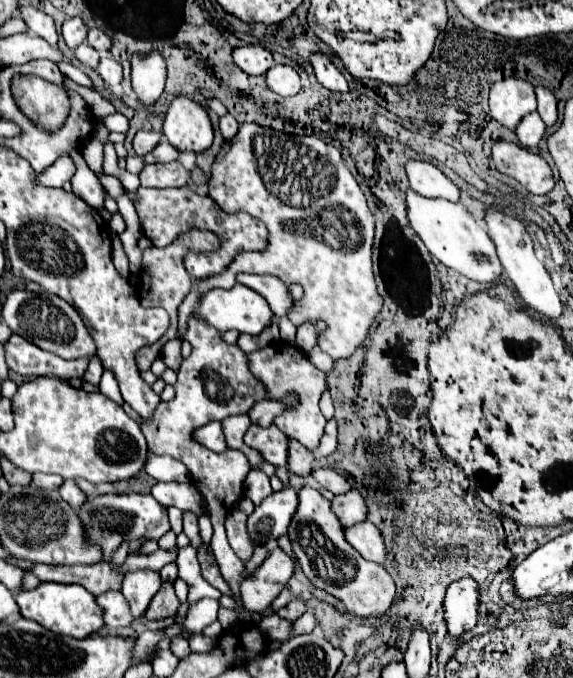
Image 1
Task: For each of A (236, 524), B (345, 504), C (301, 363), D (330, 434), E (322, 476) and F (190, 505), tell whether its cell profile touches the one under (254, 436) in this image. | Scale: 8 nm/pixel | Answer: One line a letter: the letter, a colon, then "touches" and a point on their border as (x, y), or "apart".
A: apart
B: apart
C: touches (280, 429)
D: apart
E: apart
F: apart

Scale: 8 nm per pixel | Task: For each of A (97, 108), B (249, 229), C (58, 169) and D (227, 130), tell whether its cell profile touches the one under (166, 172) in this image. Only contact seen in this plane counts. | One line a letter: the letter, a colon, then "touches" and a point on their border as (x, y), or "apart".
A: apart
B: touches (162, 188)
C: apart
D: apart

